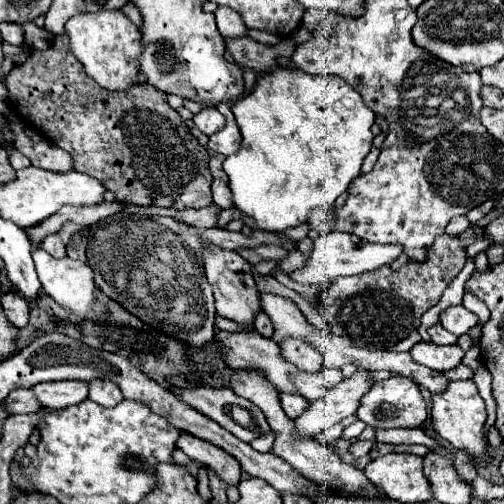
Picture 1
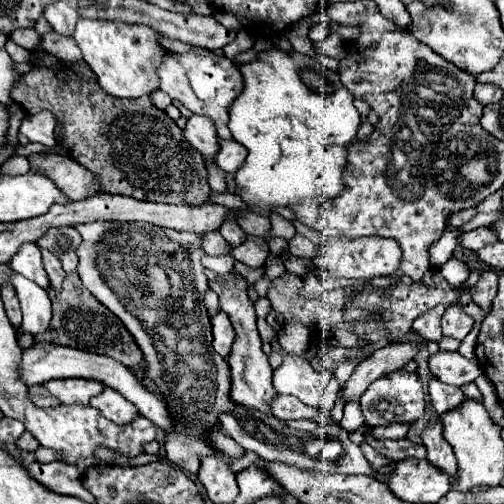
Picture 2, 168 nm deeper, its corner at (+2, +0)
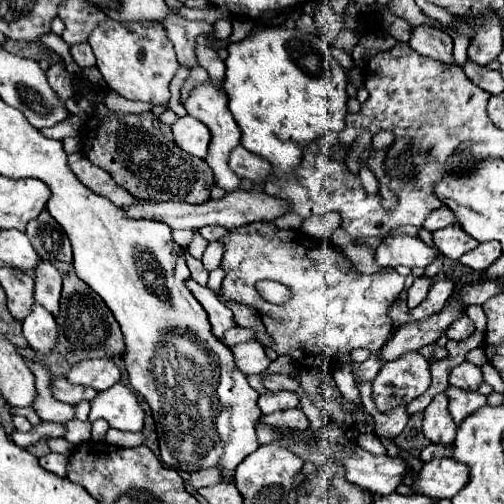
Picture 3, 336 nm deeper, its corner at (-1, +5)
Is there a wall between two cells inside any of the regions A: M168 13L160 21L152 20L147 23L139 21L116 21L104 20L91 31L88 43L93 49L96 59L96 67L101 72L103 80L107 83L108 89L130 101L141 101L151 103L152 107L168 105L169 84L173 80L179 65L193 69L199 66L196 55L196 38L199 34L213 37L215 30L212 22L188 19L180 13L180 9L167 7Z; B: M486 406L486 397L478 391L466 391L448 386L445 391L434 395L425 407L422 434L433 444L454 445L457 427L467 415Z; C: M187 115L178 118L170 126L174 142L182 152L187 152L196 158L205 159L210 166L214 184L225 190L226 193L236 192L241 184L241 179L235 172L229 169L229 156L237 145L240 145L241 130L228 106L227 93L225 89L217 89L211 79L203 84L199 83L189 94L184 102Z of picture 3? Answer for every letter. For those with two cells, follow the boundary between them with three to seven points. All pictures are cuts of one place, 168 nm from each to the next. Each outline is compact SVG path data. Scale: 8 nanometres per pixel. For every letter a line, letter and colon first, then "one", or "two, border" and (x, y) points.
A: two, border (160, 21), (159, 23), (165, 30), (166, 37), (175, 52), (176, 60), (180, 64)
B: two, border (445, 391), (448, 411), (457, 426)
C: two, border (187, 115), (196, 117), (210, 134), (205, 159)

